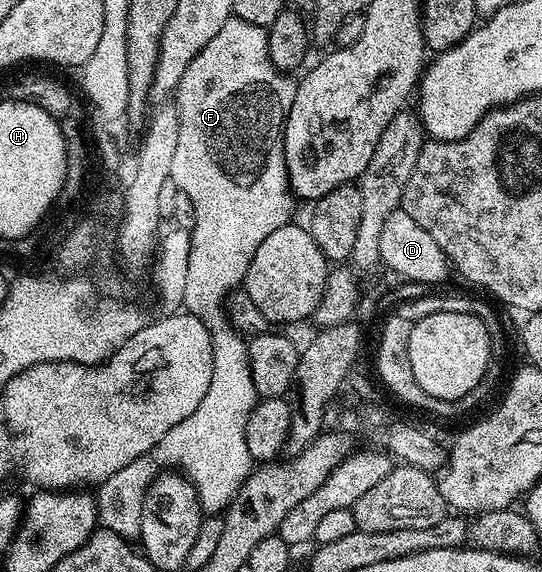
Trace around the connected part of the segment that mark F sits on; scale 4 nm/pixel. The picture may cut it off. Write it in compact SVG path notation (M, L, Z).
M228 20L206 46L186 66L186 74L178 82L174 93L174 105L178 116L178 146L175 147L171 178L194 202L194 226L191 228L190 262L187 267L186 290L183 307L196 316L212 336L214 370L210 390L198 404L198 410L190 418L182 418L174 430L160 439L155 448L144 456L134 458L122 470L110 474L106 483L99 485L96 499L96 519L100 528L117 532L132 542L139 537L142 526L144 494L149 484L161 471L162 466L171 466L188 477L196 487L201 502L224 500L231 502L240 485L253 471L254 461L247 449L246 424L258 395L251 376L248 360L248 345L245 337L233 328L225 312L225 299L229 293L244 283L244 275L262 242L282 226L293 223L292 203L294 197L288 186L288 171L284 157L284 123L294 102L297 81L289 73L280 72L270 60L267 31L245 20Z

